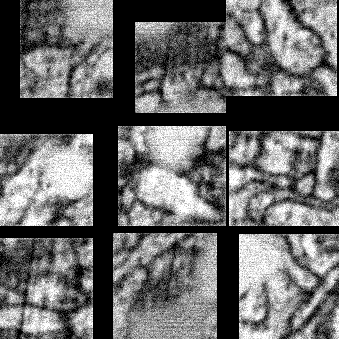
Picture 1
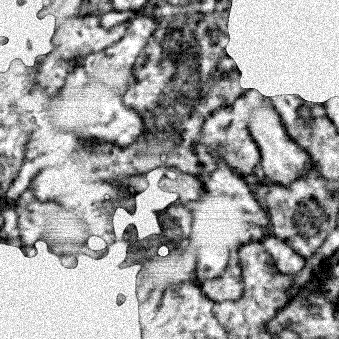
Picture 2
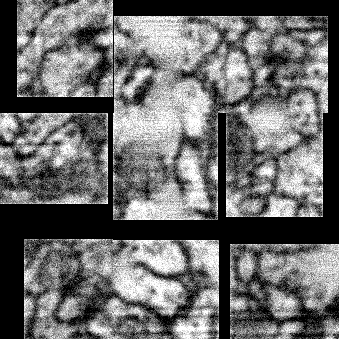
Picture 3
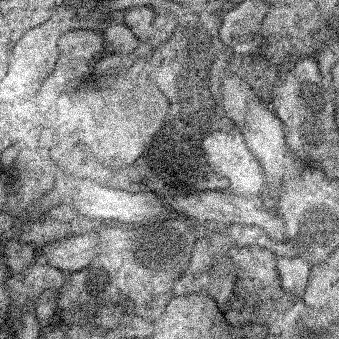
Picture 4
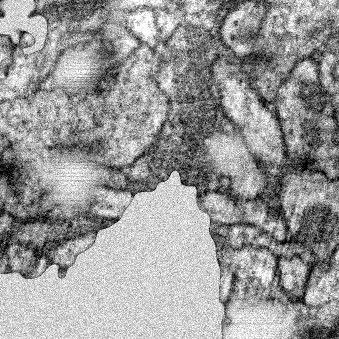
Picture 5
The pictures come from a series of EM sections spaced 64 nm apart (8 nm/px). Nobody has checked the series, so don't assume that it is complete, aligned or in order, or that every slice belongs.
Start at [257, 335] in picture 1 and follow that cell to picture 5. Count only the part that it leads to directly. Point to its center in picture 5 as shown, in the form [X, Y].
[294, 326]

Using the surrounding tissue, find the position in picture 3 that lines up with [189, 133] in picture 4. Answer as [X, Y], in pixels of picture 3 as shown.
[125, 185]

